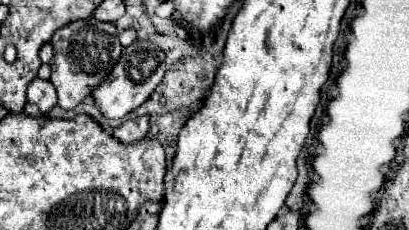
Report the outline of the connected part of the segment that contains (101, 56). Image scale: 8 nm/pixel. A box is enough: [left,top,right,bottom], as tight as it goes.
[50,17,122,111]

